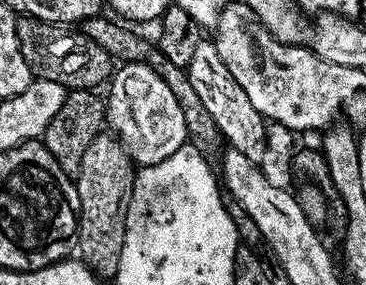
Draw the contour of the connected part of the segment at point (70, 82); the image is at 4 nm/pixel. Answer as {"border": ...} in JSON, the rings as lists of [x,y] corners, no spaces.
{"border":[[[23,19],[19,23],[19,42],[25,59],[31,65],[36,78],[44,77],[61,83],[64,89],[94,90],[108,80],[113,73],[113,58],[97,43],[93,43],[82,32],[70,33],[70,28],[56,27],[46,21]]]}

